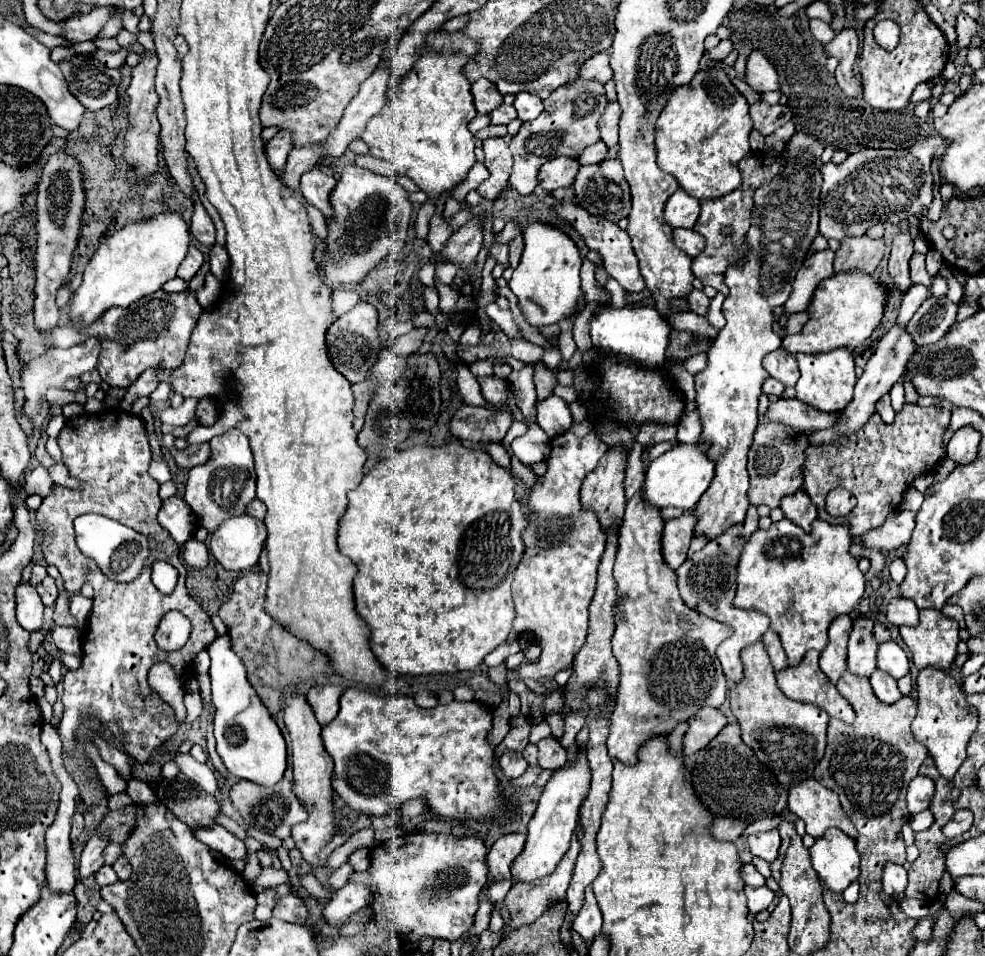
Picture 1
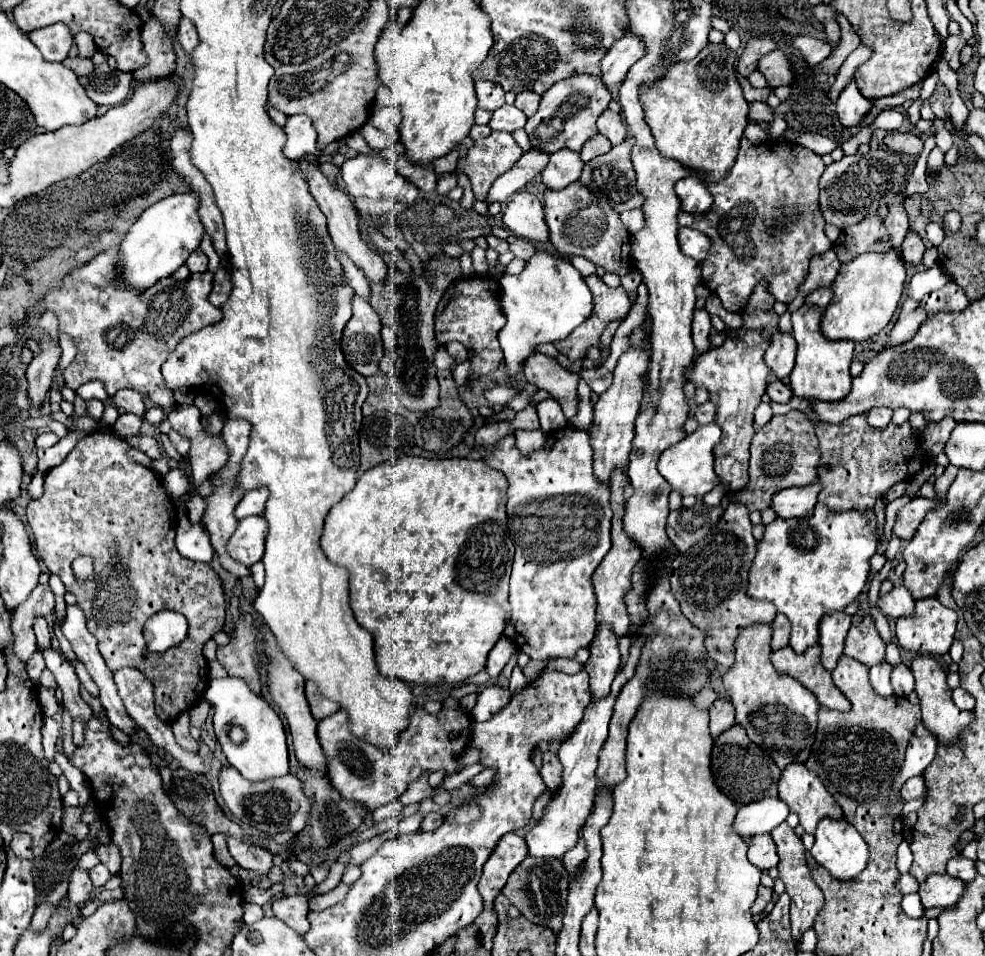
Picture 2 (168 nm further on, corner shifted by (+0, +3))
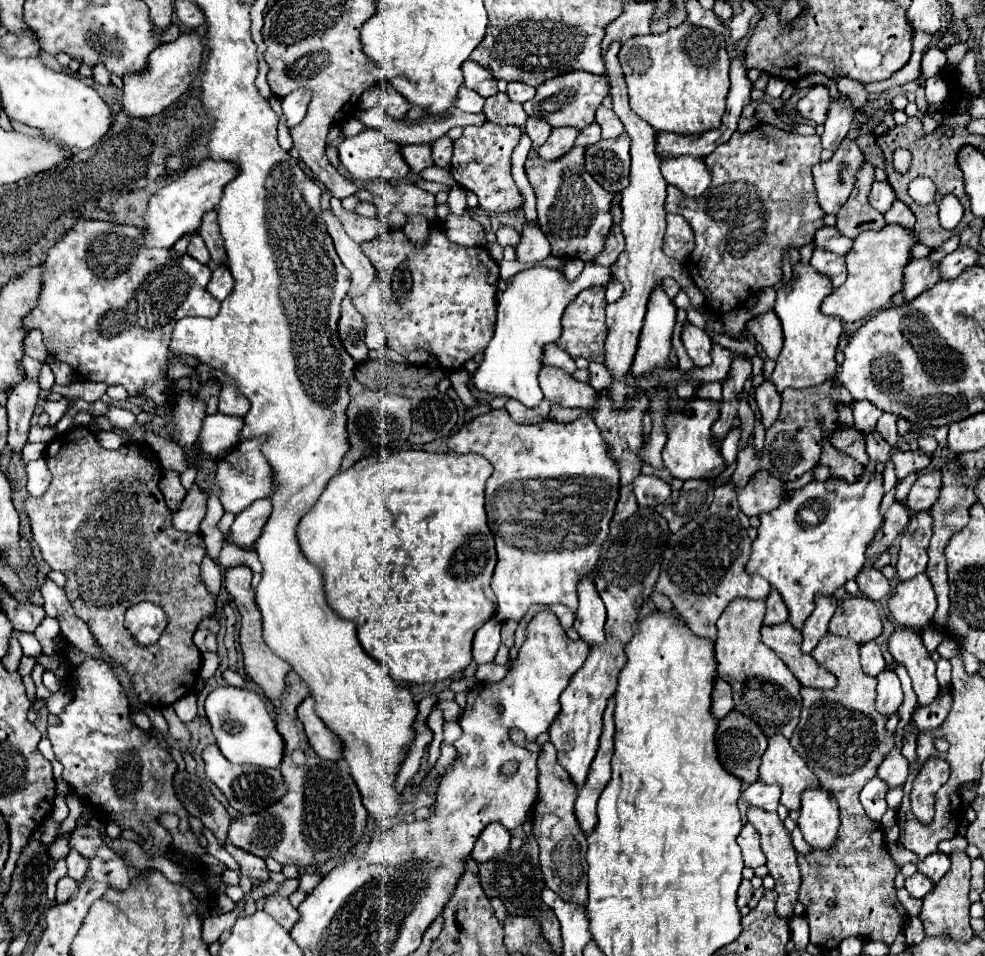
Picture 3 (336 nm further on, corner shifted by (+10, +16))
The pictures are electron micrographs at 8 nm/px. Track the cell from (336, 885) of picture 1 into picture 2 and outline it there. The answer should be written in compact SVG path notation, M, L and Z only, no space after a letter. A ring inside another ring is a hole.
M315 894L290 895L290 897L280 897L272 903L274 915L282 919L288 927L292 927L296 933L304 935L308 931L308 896L312 898Z

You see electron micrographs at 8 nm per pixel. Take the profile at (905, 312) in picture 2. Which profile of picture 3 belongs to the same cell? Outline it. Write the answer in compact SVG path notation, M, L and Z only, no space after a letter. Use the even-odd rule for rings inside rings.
M930 258L912 260L906 266L906 270L904 270L902 298L904 300L912 300L914 296L924 292L926 288L934 286L936 282L940 282L940 268L938 268L938 264L932 264Z

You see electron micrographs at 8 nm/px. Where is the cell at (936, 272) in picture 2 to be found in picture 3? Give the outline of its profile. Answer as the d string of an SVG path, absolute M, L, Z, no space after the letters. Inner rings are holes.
M954 236L947 241L945 241L940 247L937 249L933 249L928 256L932 262L936 262L938 257L944 258L946 254L950 254L955 251L959 246L959 237Z

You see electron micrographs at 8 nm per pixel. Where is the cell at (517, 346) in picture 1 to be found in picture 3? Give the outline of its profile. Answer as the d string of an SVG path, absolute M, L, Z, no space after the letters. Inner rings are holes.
M544 366L540 372L540 388L546 400L564 408L578 408L582 412L590 412L596 406L596 392L592 390L592 386L574 380L560 368Z

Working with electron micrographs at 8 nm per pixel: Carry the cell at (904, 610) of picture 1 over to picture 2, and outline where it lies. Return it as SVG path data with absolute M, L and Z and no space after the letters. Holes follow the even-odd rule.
M900 585L900 587L894 587L882 599L878 599L878 607L886 617L898 619L898 617L914 613L914 599L908 593L908 589L904 585Z

